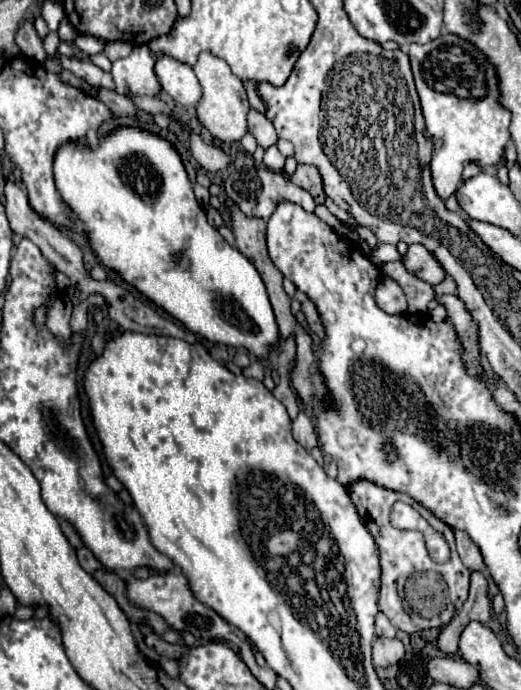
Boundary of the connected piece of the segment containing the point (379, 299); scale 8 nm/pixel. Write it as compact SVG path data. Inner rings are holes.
M389 276L381 278L377 292L375 292L375 302L387 314L405 314L407 312L405 294L403 294L401 286L395 280L391 280Z

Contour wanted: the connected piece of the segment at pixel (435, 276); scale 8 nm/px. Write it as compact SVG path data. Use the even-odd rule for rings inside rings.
M411 244L401 262L407 268L407 272L411 272L413 276L417 276L419 280L431 286L439 284L445 278L445 272L443 268L439 268L439 262L431 256L431 252L427 252L419 244Z

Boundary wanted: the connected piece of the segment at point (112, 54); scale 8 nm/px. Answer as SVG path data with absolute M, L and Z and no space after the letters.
M123 42L105 44L105 48L103 48L103 54L105 54L109 60L117 60L117 58L125 58L125 56L129 56L131 48L133 48L131 44L123 44Z

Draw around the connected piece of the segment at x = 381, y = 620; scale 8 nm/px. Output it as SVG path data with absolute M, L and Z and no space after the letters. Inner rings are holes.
M379 612L379 614L377 614L375 624L377 624L377 636L383 636L383 634L385 634L385 638L395 638L397 628L389 622L389 618L387 618L383 612Z

